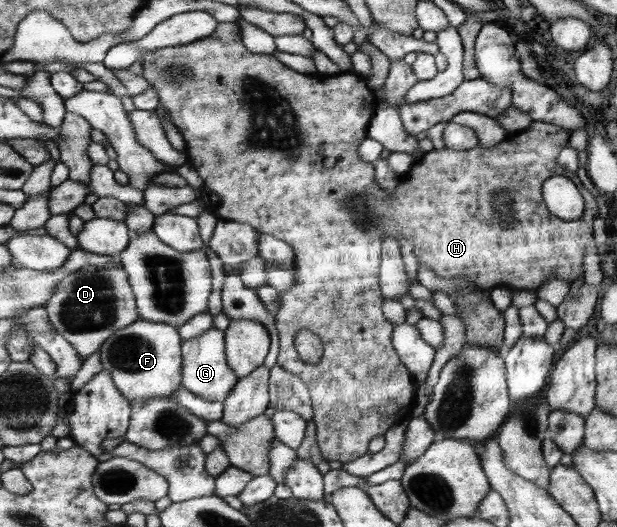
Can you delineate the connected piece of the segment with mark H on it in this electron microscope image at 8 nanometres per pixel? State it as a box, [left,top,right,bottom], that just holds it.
[140,22,598,463]

